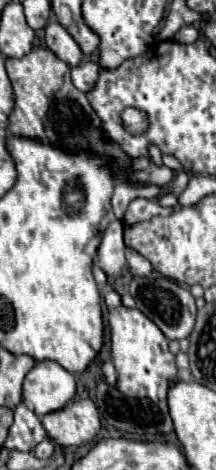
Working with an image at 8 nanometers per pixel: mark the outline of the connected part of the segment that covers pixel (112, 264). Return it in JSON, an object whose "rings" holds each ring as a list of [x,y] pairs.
{"rings":[[[114,219],[102,235],[102,243],[98,247],[98,265],[106,275],[118,275],[120,269],[126,265],[124,257],[124,223]]]}

